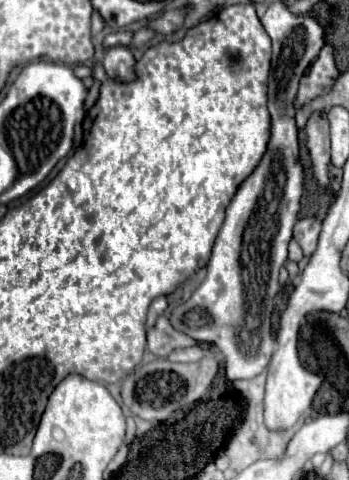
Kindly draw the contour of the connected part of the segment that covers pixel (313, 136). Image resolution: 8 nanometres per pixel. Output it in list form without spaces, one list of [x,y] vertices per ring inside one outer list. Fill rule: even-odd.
[[[313,112],[307,126],[307,150],[311,156],[311,170],[313,178],[321,188],[329,186],[329,168],[331,168],[331,142],[329,142],[329,122],[327,114],[323,112]]]

